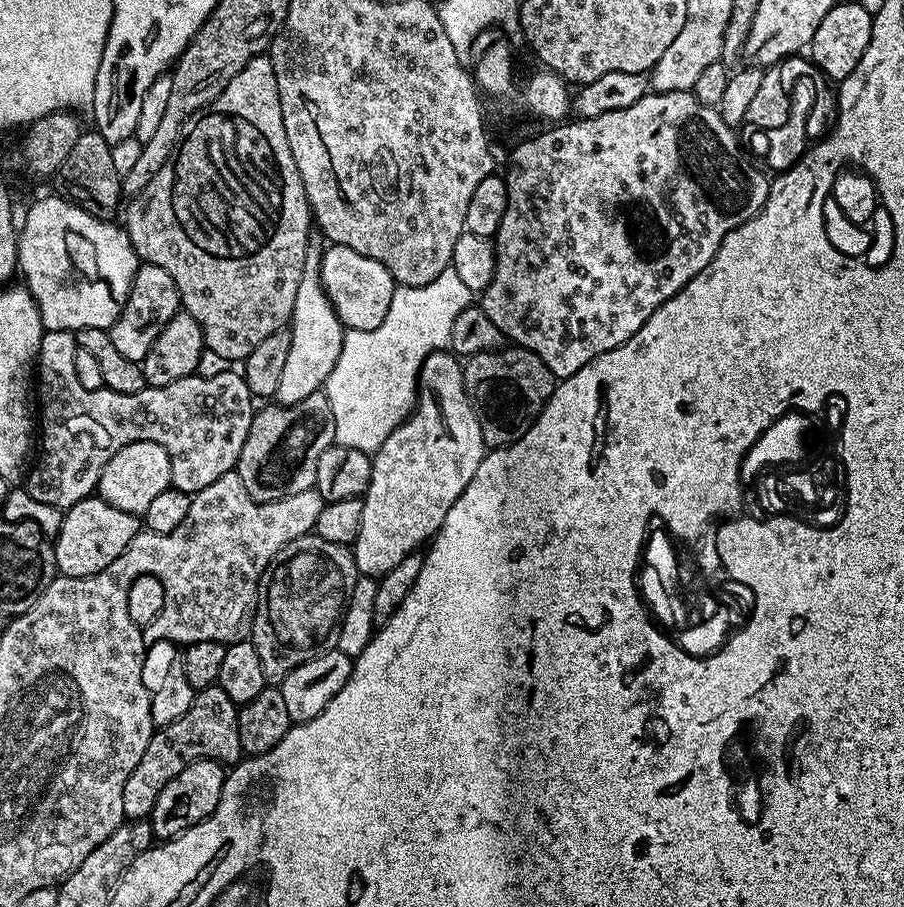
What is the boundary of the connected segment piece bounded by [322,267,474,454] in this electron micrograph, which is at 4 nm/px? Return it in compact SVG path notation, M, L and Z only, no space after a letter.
M448 267L442 270L442 274L438 274L438 278L434 278L434 282L426 282L426 286L396 287L390 298L390 310L386 310L386 318L382 318L382 326L378 326L378 330L350 328L345 331L342 354L338 354L338 362L334 362L334 370L330 370L330 378L322 389L334 414L335 443L369 454L380 449L382 442L390 438L392 431L408 419L416 407L420 368L426 358L431 352L449 347L454 318L469 308L473 300L474 293L462 283L458 274L454 274L452 267Z

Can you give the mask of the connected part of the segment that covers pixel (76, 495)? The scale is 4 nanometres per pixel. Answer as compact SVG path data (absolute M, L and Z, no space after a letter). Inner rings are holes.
M47 330L36 355L38 451L24 480L24 487L32 498L61 510L71 508L93 495L99 487L101 471L118 449L140 441L158 442L158 446L170 454L172 487L179 492L195 494L206 490L210 482L218 482L222 474L235 469L242 454L242 442L246 442L246 434L250 434L250 422L254 415L253 394L239 371L216 372L213 376L193 374L178 378L178 382L170 382L170 386L158 386L156 389L145 386L138 390L138 394L112 392L106 387L91 392L78 382L78 374L74 374L76 350L75 332Z

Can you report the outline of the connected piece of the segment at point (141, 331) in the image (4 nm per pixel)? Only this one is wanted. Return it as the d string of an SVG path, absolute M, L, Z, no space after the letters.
M141 263L134 274L126 306L122 306L122 314L118 314L118 318L108 329L110 342L114 342L116 349L130 358L130 362L140 364L150 352L150 346L154 346L154 338L158 338L166 322L170 322L170 318L174 318L174 314L179 311L180 295L178 286L174 286L174 278L170 278L170 274L162 270L162 266Z

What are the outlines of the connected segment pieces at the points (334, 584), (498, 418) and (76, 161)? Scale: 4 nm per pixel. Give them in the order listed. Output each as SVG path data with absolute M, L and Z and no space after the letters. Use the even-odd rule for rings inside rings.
M314 534L282 546L282 550L272 556L272 561L260 575L260 585L256 591L256 613L250 633L252 645L258 650L258 658L262 658L262 674L269 685L280 685L286 674L302 666L302 662L310 662L310 658L336 648L344 607L348 604L357 578L353 549L336 542L326 542L326 538L318 538Z
M505 346L494 352L479 352L467 357L462 367L464 389L478 418L478 426L482 426L482 438L489 449L505 448L518 442L522 434L526 434L526 430L530 430L532 423L539 418L540 411L546 406L558 383L557 377L552 375L546 362L542 362L538 354L534 354L529 348L519 346Z
M81 131L78 142L74 142L70 155L66 157L66 162L62 162L54 177L55 191L63 200L69 200L99 220L112 220L122 201L122 178L114 170L111 150L112 145L102 138L100 132Z

